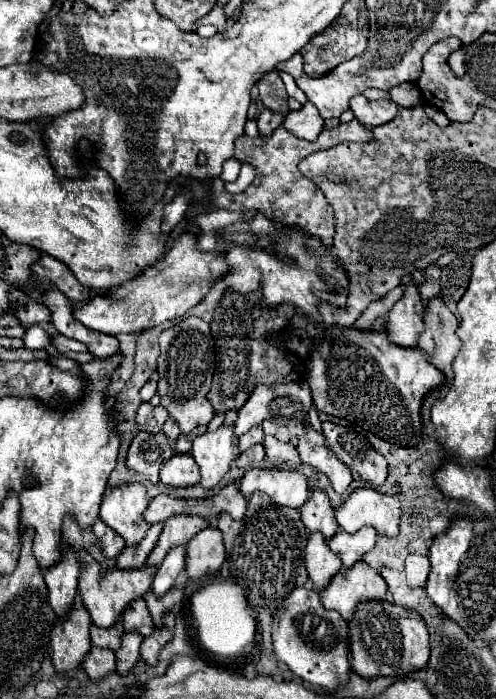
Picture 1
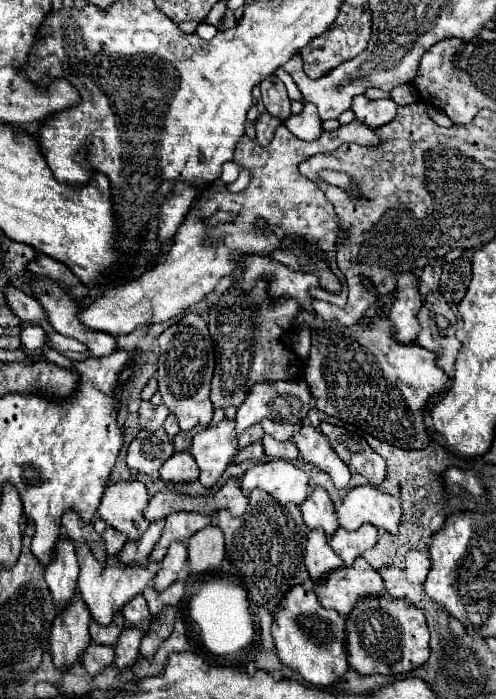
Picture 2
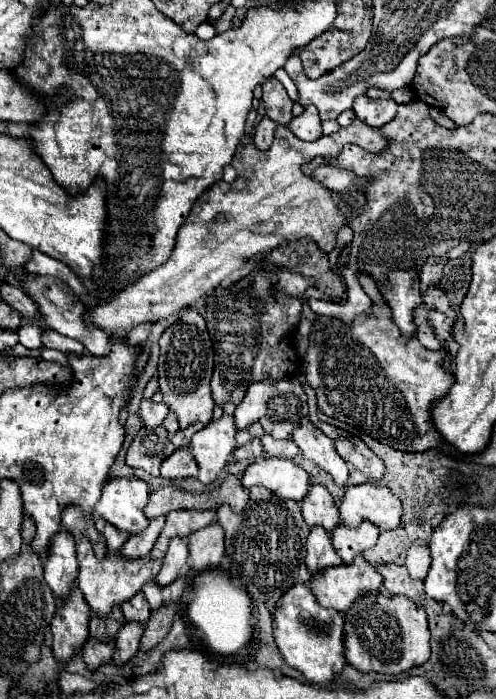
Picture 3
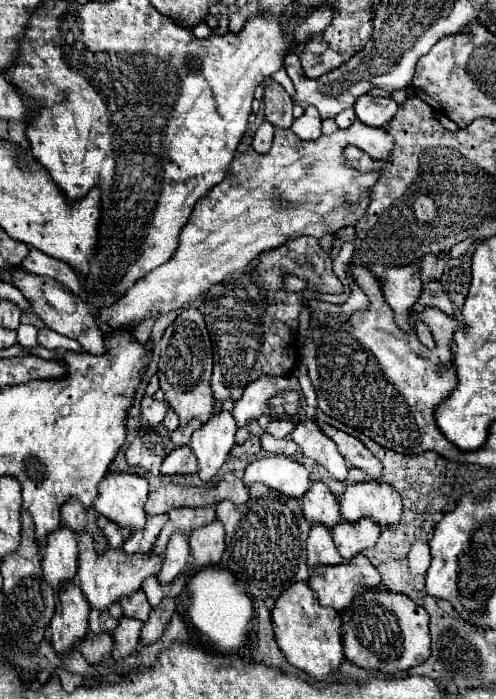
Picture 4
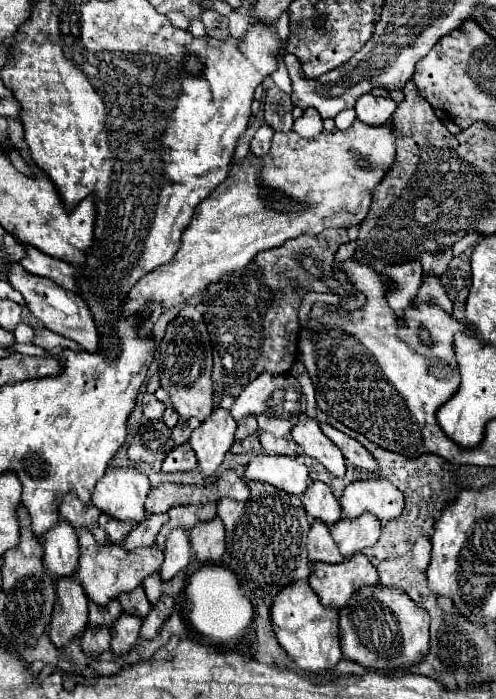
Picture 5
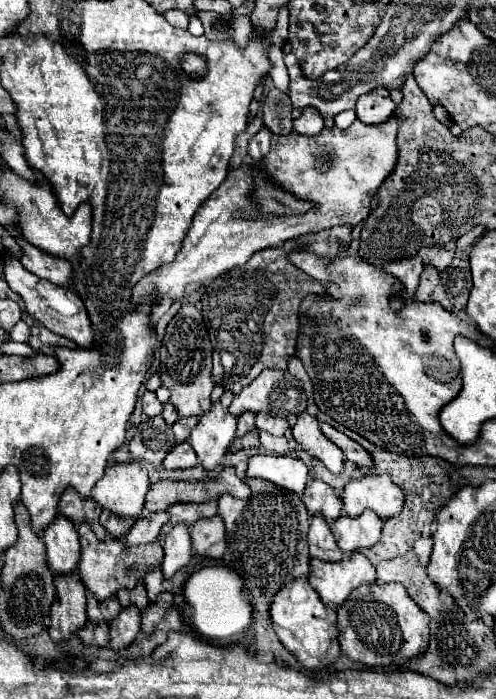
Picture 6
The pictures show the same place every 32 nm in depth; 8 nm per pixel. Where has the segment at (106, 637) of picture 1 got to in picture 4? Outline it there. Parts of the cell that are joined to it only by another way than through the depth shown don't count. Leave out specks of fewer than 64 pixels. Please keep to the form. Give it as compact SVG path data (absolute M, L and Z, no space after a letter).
M112 604L108 612L98 612L92 608L92 612L90 612L90 634L94 634L94 636L98 636L102 632L112 634L116 630L116 626L120 624L120 620L122 620L120 604Z

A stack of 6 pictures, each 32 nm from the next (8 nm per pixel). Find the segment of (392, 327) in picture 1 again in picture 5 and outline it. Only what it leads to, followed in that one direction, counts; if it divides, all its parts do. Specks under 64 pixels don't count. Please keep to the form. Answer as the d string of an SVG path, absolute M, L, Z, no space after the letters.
M414 260L408 264L390 266L384 274L388 278L388 304L398 316L398 322L404 326L404 310L414 304L418 288L422 284L422 266L418 260Z

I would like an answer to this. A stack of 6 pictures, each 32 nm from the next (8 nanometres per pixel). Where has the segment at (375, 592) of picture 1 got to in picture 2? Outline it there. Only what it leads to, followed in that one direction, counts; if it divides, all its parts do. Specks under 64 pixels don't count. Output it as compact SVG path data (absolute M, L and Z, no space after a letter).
M358 558L350 568L338 568L324 580L324 584L316 584L314 592L324 608L332 608L342 616L348 616L354 602L382 596L384 580L364 558Z

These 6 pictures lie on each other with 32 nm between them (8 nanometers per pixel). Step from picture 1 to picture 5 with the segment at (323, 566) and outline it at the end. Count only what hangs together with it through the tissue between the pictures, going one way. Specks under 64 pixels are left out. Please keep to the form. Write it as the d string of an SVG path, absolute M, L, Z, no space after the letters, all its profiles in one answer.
M316 520L312 524L312 528L308 532L306 546L308 546L310 564L314 564L314 562L330 562L330 564L334 564L334 562L344 560L342 554L336 548L332 536L330 536L330 528L320 520Z

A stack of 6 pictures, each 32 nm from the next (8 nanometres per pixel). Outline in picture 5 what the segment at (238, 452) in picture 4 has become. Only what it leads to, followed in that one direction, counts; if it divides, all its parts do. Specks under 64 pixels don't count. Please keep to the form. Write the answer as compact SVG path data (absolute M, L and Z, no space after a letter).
M252 434L252 436L248 436L242 442L234 442L234 446L230 448L230 452L232 454L254 454L254 452L260 452L258 434Z

